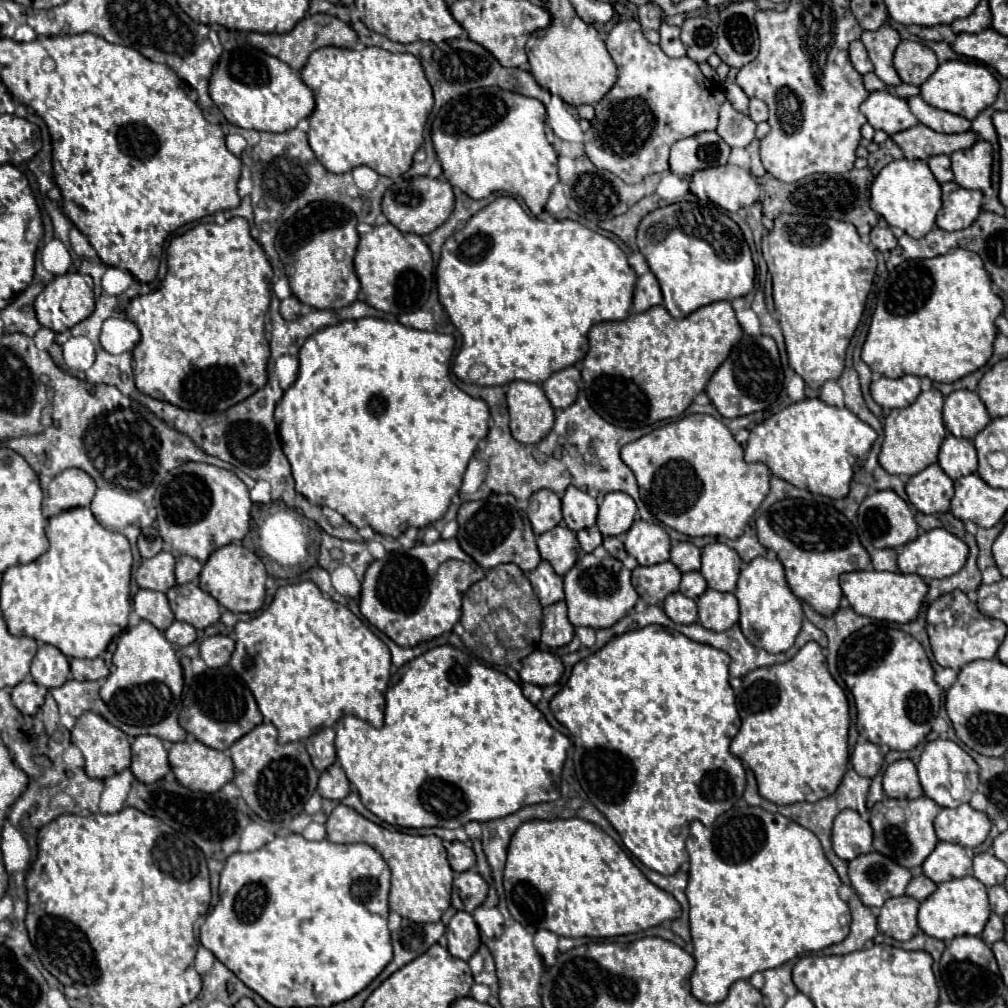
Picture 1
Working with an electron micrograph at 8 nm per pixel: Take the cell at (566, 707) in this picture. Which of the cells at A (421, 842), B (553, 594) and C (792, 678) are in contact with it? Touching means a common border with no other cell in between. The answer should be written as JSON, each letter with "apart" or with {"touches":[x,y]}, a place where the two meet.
{"A":"apart","B":"apart","C":{"touches":[736,733]}}

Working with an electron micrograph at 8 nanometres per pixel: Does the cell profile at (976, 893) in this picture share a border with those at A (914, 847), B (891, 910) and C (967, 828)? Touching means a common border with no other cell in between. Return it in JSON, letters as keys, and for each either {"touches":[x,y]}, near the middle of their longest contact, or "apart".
{"A":"apart","B":{"touches":[917,916]},"C":"apart"}

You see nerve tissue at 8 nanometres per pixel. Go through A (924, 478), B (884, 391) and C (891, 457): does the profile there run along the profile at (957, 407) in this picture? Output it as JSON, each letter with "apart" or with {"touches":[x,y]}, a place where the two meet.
{"A":"apart","B":"apart","C":{"touches":[942,416]}}

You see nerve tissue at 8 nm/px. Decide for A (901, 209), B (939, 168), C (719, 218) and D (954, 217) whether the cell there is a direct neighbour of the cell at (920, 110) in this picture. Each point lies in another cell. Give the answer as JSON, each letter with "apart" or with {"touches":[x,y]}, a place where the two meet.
{"A":"apart","B":"apart","C":"apart","D":"apart"}

